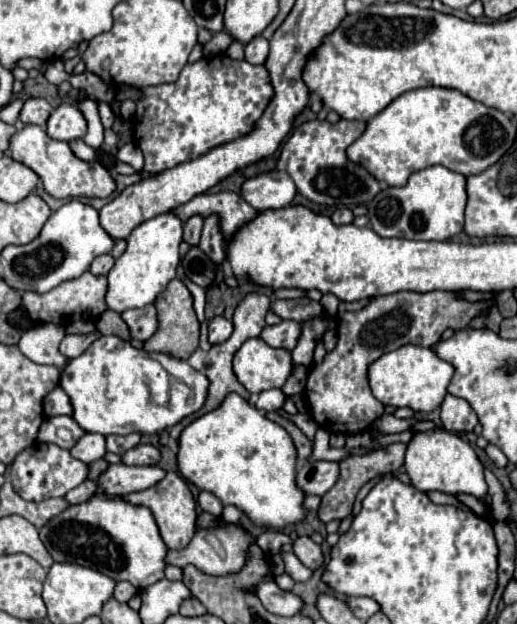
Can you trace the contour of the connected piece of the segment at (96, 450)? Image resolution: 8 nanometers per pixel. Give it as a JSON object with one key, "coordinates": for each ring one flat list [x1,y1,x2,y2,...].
{"coordinates":[[85,432,69,452,71,452,71,456,75,456,77,460,83,460,85,464,95,462,95,460,103,458,107,452,105,450,105,436]]}

